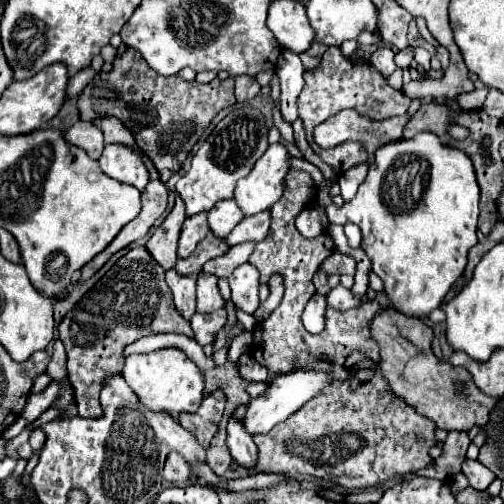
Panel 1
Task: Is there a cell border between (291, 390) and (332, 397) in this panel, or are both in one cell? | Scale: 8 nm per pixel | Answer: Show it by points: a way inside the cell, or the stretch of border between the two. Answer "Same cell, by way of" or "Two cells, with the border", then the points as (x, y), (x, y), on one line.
Two cells, with the border (275, 426), (282, 421), (286, 421), (290, 415), (299, 411), (306, 403), (310, 402), (310, 399), (331, 387), (331, 384), (334, 384), (337, 380)

